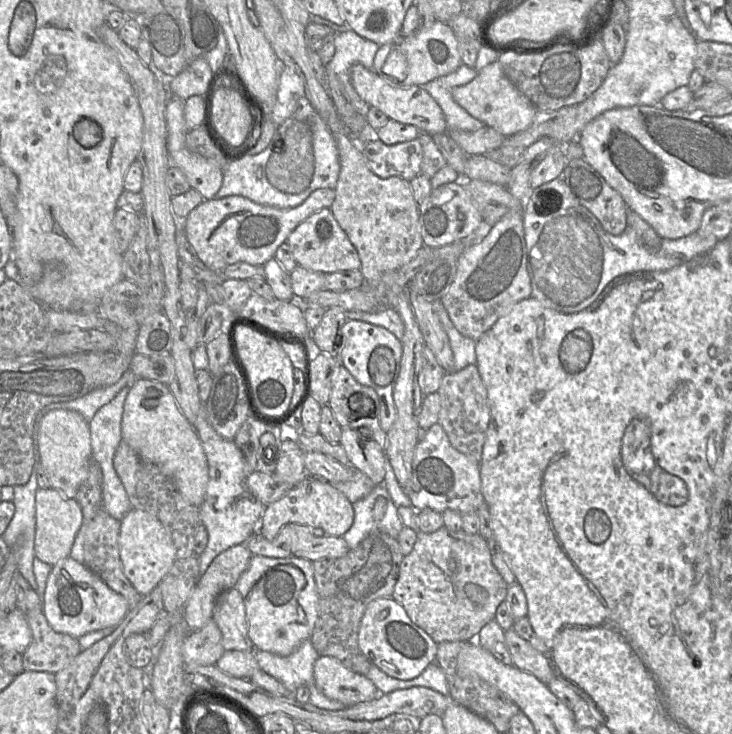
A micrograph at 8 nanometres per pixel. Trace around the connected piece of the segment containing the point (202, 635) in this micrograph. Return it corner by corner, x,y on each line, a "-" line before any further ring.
212,618
202,628
190,631
182,648
185,666
216,664
225,652
221,631

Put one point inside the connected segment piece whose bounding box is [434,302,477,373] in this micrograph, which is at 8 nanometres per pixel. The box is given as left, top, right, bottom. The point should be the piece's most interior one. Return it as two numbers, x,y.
463,348

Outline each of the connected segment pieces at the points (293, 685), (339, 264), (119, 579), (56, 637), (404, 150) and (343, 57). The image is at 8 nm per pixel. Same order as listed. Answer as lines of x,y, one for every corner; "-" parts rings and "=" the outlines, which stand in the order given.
310,639
304,641
289,656
279,656
265,651
255,651
260,669
281,682
299,702
308,702
319,709
343,710
347,706
330,699
319,690
308,693
305,688
312,684
314,664
320,657
=
329,208
321,209
301,222
288,236
286,242
298,267
329,274
360,269
357,250
350,242
=
93,460
87,479
80,486
76,500
79,502
84,521
75,539
70,557
82,563
96,573
112,590
122,595
129,608
134,608
142,596
126,577
119,552
119,534
121,520
111,516
102,508
102,472
98,464
=
42,609
28,611
26,617
32,632
32,640
22,653
24,671
57,673
80,653
78,640
55,631
=
418,138
393,145
374,139
364,145
362,152
371,171
380,178
400,177
410,181
421,173
423,148
=
338,29
334,40
335,53
326,65
328,73
334,74
343,85
351,105
362,115
366,115
369,106
358,96
350,81
350,69
361,64
372,70
379,46
350,29

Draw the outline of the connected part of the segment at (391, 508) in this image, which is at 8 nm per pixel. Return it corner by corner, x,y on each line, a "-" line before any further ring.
384,484
375,485
367,496
353,504
353,509
353,524
343,535
350,550
357,548
376,530
397,538
403,528
398,506

